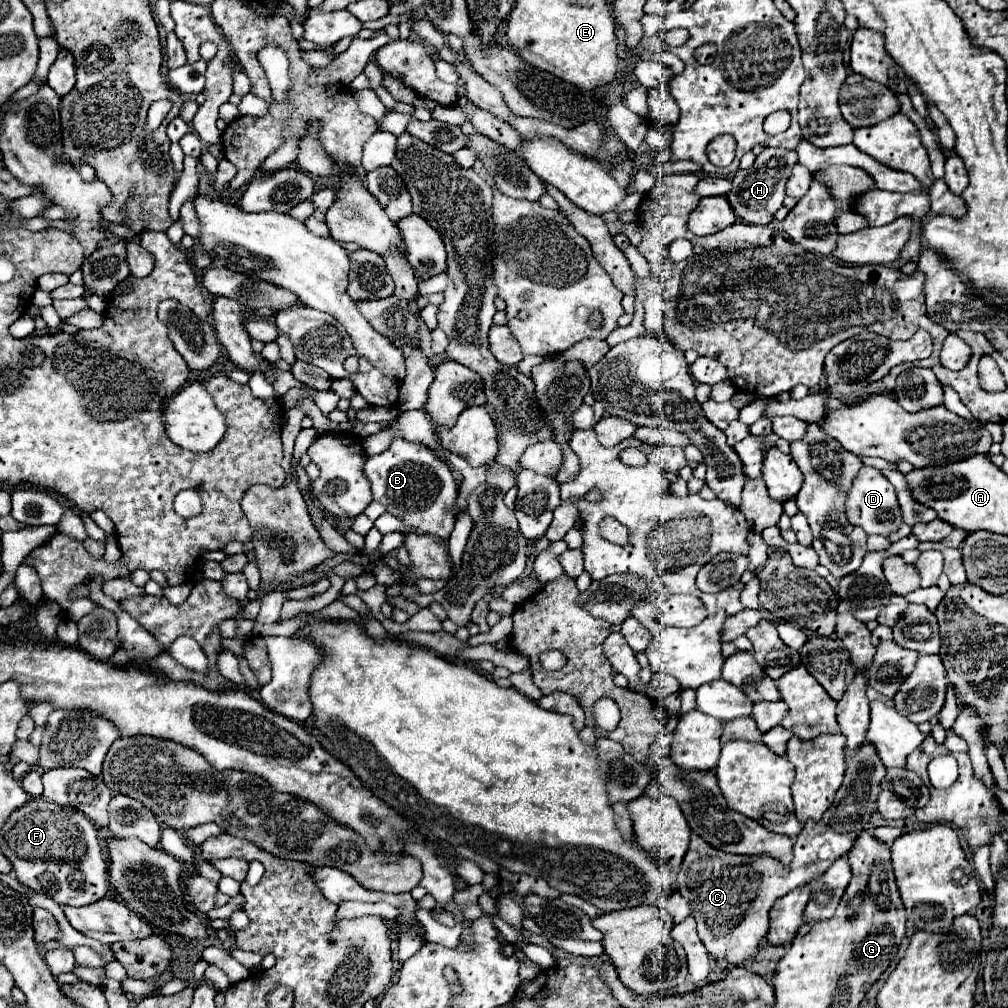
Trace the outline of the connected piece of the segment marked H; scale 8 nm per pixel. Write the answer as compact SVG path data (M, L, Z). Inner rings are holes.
M766 148L762 154L756 156L756 162L748 170L738 170L732 178L732 190L728 192L728 202L732 204L738 218L752 222L752 224L768 224L772 222L774 212L782 206L786 194L786 182L792 168L798 164L796 150L786 148Z

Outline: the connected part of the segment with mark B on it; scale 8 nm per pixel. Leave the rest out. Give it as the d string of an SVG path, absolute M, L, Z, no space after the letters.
M394 438L386 452L366 458L364 474L370 480L374 500L384 504L390 514L406 520L406 524L418 532L448 540L456 520L450 514L450 508L456 500L458 486L446 462L420 444Z

